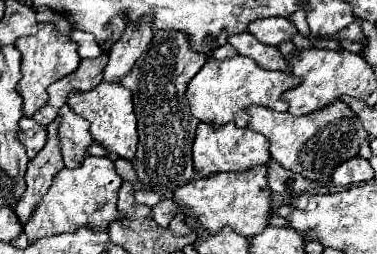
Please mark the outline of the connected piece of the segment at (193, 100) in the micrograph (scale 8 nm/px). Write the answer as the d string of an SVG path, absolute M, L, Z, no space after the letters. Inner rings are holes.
M233 57L233 59L209 59L201 71L189 81L187 85L187 101L191 107L191 113L213 127L223 127L225 123L235 123L237 127L247 127L249 123L249 105L265 105L275 111L287 111L287 103L283 93L297 87L301 83L295 75L283 73L283 71L267 71L261 69L253 59L249 57Z

